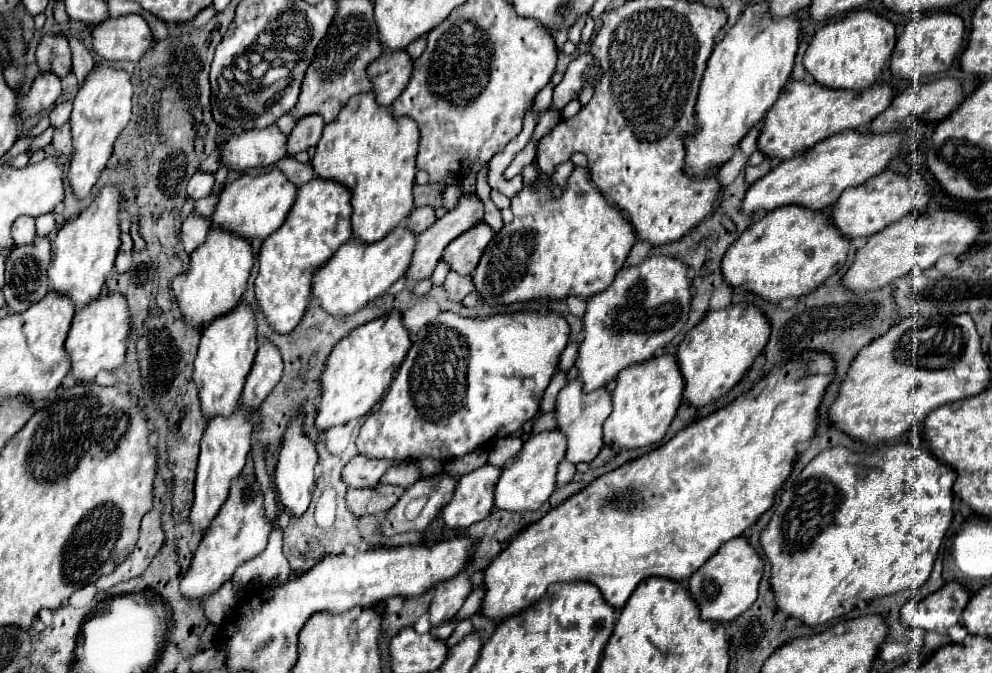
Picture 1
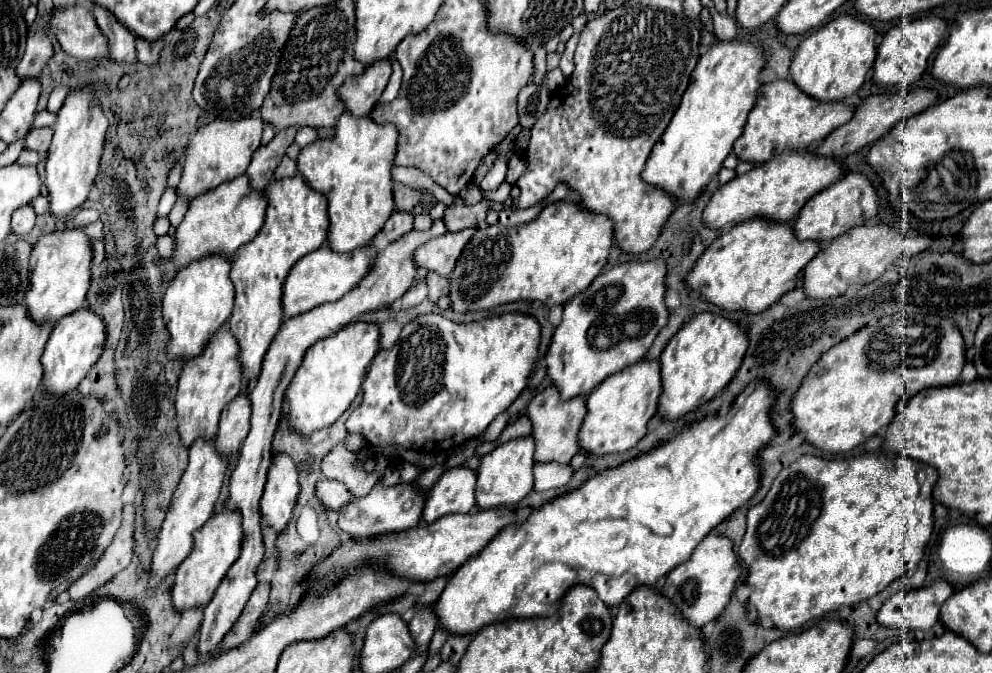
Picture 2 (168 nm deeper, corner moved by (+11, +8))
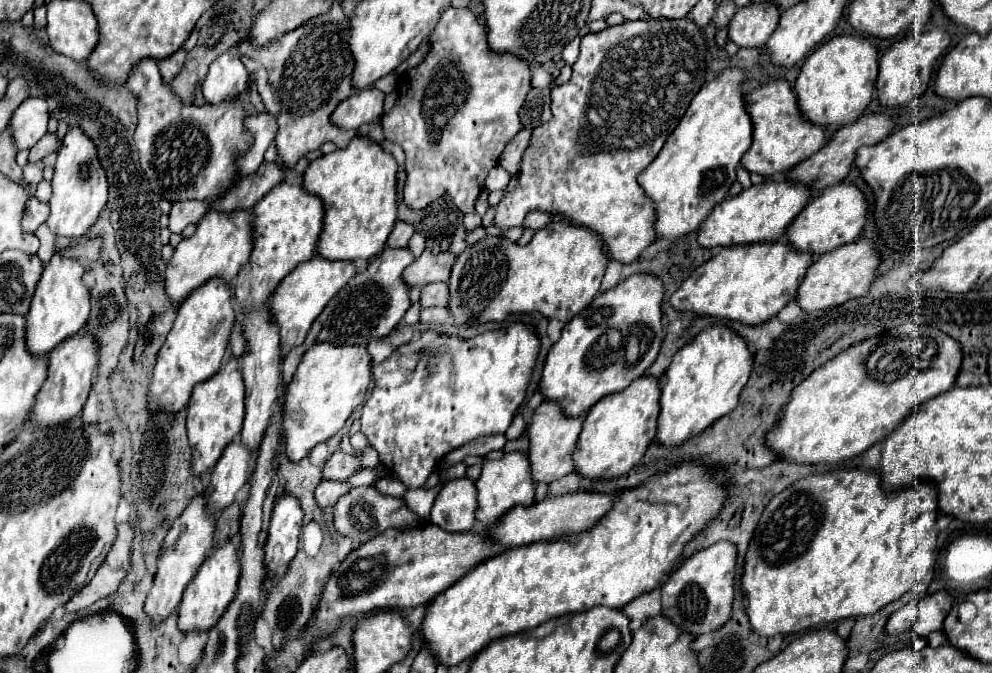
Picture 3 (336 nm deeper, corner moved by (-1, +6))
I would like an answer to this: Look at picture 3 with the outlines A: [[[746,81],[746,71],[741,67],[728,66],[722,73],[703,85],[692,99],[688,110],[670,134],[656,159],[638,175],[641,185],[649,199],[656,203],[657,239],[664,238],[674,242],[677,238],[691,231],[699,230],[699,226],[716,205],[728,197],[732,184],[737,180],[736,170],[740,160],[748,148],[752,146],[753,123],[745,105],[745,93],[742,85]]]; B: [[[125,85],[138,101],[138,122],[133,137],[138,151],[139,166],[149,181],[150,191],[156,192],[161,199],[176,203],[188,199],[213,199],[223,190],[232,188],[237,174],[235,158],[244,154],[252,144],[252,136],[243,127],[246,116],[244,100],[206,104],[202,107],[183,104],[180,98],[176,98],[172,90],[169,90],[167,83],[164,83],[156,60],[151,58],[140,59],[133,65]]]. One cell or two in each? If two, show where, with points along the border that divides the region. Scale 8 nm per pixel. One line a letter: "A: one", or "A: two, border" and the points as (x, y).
A: one
B: one

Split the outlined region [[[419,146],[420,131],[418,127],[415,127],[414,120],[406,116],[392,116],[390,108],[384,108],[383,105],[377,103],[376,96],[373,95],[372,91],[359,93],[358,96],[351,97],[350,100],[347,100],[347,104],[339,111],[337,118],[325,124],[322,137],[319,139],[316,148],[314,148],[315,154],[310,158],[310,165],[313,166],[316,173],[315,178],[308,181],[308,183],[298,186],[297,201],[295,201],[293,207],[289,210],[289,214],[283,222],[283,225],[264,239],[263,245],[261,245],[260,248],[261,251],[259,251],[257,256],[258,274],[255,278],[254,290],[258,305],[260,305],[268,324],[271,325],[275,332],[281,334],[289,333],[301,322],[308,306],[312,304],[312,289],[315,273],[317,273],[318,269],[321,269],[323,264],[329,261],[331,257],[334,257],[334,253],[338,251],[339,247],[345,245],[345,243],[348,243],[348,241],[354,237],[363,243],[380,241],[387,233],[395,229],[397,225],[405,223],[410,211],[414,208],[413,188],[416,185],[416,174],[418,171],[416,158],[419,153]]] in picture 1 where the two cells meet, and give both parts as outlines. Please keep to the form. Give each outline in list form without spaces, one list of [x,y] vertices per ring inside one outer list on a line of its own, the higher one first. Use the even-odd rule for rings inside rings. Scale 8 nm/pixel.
[[[372,91],[351,97],[339,111],[337,118],[325,124],[322,137],[314,148],[315,154],[310,158],[310,165],[313,166],[317,177],[338,182],[352,193],[351,225],[358,241],[380,241],[397,225],[405,223],[414,208],[413,188],[416,185],[416,158],[419,146],[420,131],[415,127],[414,120],[406,116],[392,116],[390,108],[384,108],[377,103]]]
[[[315,176],[301,186],[298,186],[297,201],[289,210],[283,225],[277,231],[266,237],[257,256],[258,274],[254,282],[254,290],[258,305],[269,325],[277,333],[286,334],[301,322],[308,306],[312,304],[312,289],[315,273],[323,267],[339,247],[354,238],[351,225],[352,193],[342,184]]]

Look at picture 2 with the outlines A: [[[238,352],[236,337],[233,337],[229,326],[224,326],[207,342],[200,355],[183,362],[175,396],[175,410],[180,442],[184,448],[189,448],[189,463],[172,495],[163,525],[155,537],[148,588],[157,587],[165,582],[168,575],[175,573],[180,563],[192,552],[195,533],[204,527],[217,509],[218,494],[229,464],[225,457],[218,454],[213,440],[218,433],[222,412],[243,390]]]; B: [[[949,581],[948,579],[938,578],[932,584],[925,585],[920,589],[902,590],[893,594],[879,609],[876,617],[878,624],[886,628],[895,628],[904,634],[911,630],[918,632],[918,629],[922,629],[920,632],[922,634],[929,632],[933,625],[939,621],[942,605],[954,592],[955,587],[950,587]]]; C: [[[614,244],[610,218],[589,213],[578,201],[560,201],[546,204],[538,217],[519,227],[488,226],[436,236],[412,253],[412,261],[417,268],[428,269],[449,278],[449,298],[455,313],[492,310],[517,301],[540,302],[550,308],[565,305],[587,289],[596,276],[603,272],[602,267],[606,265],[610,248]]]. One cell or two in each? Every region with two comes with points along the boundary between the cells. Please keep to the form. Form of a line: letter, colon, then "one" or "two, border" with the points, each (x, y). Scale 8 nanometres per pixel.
A: two, border (212, 440), (198, 438), (191, 445), (191, 448)
B: one
C: two, border (476, 229), (461, 249), (449, 277)

